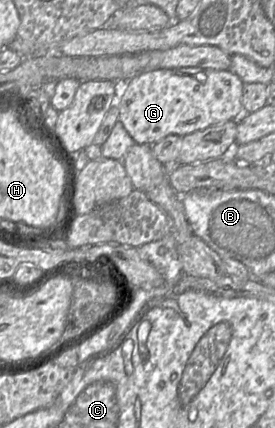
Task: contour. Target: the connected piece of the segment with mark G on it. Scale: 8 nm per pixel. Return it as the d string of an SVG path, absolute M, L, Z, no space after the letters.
M185 67L141 72L125 82L118 92L119 121L135 143L152 145L168 135L185 136L215 124L238 120L243 114L244 82L231 70Z

